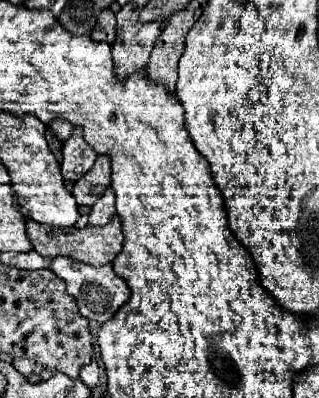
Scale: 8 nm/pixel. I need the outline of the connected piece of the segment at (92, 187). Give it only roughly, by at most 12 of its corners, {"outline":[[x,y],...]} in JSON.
{"outline":[[99,154],[75,182],[79,206],[93,206],[111,182],[111,160]]}

